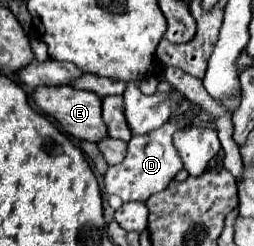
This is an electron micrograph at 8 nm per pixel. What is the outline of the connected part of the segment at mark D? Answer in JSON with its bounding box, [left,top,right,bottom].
[104,120,188,202]

